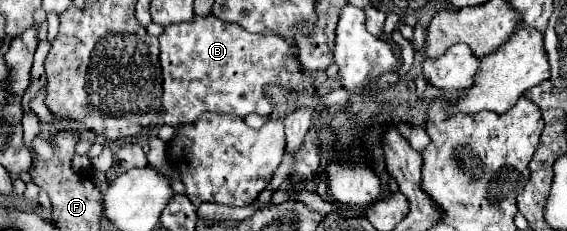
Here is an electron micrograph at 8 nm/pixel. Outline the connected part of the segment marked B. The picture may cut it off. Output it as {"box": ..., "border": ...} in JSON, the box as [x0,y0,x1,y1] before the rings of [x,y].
{"box":[159,16,325,180],"border":[[[195,16],[189,22],[169,24],[159,36],[161,54],[159,62],[163,68],[163,110],[165,124],[173,128],[181,128],[185,124],[193,124],[203,112],[219,112],[219,114],[235,114],[245,118],[251,112],[267,116],[271,112],[271,104],[263,98],[263,86],[269,82],[279,82],[283,86],[297,86],[305,90],[303,98],[299,98],[299,106],[315,106],[317,112],[313,116],[311,128],[305,136],[301,150],[297,152],[295,166],[291,170],[291,180],[307,180],[321,170],[321,142],[319,134],[323,134],[325,120],[319,112],[325,108],[319,104],[315,96],[313,80],[295,66],[299,66],[297,58],[291,58],[291,44],[283,42],[283,38],[275,38],[275,34],[251,34],[243,26],[219,20],[217,16]]]}

